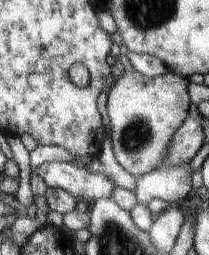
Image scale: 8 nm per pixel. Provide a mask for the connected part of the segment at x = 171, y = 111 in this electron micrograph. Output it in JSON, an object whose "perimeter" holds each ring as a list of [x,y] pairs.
{"perimeter":[[[126,64],[123,75],[112,84],[107,100],[112,150],[117,163],[132,176],[152,172],[164,162],[172,136],[191,109],[188,82],[189,77],[170,70],[152,78]]]}

